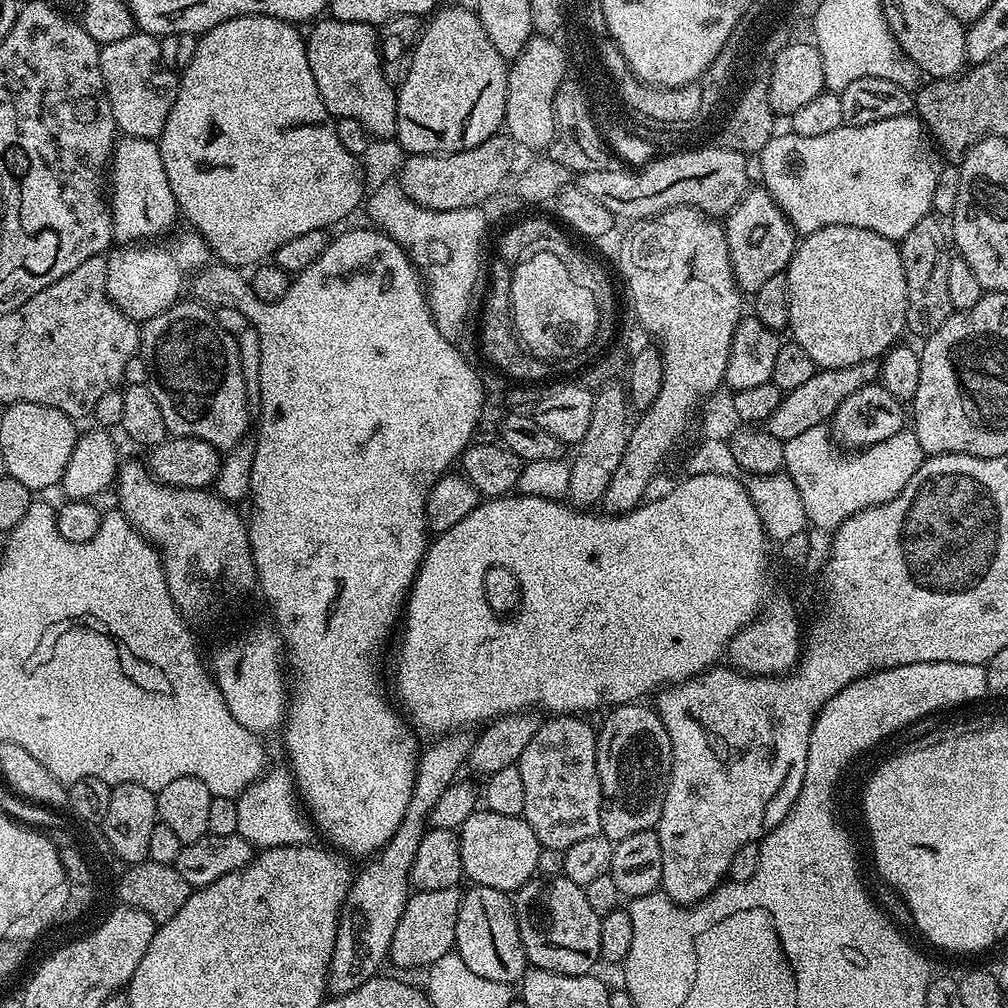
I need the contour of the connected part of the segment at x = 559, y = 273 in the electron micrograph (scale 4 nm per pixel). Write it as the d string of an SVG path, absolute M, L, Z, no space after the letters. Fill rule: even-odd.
M534 253L512 268L510 302L512 326L525 352L531 356L545 362L569 360L592 343L599 320L594 297L570 278L566 266L554 255Z

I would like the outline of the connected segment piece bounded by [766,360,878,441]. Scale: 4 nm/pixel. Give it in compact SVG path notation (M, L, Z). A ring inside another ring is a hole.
M863 360L861 364L846 366L845 368L821 368L814 374L814 378L808 379L803 386L781 395L774 414L766 422L766 429L776 439L782 441L794 438L806 430L814 430L819 424L827 425L832 415L854 394L854 390L862 390L862 386L873 383L877 379L878 368L871 360Z

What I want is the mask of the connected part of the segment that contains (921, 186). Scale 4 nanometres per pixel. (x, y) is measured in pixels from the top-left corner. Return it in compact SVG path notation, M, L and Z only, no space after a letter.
M915 115L886 118L886 122L874 122L870 126L845 126L838 130L830 130L830 134L822 134L815 138L802 138L791 130L784 130L773 134L770 142L758 153L760 160L760 176L762 187L774 198L774 202L784 212L784 216L792 223L797 233L807 234L817 232L826 226L858 226L870 230L874 234L882 234L887 240L899 242L904 239L924 216L932 212L932 199L934 198L934 185L938 183L938 174L942 167L942 157L933 141L930 139L925 127Z

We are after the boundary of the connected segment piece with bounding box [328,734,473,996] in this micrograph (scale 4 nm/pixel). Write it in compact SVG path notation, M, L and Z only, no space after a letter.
M449 734L435 739L430 748L419 753L410 806L406 806L406 814L402 822L398 822L398 830L394 830L386 846L365 863L369 864L361 872L355 873L352 885L348 887L340 911L340 921L334 938L334 954L328 971L328 992L332 996L358 990L358 986L371 980L383 969L380 967L386 964L390 942L394 938L394 926L398 926L398 918L402 918L402 910L410 895L414 854L418 854L418 845L422 843L424 833L430 827L429 820L435 804L448 785L461 775L460 767L463 769L467 765L472 742L471 735Z

